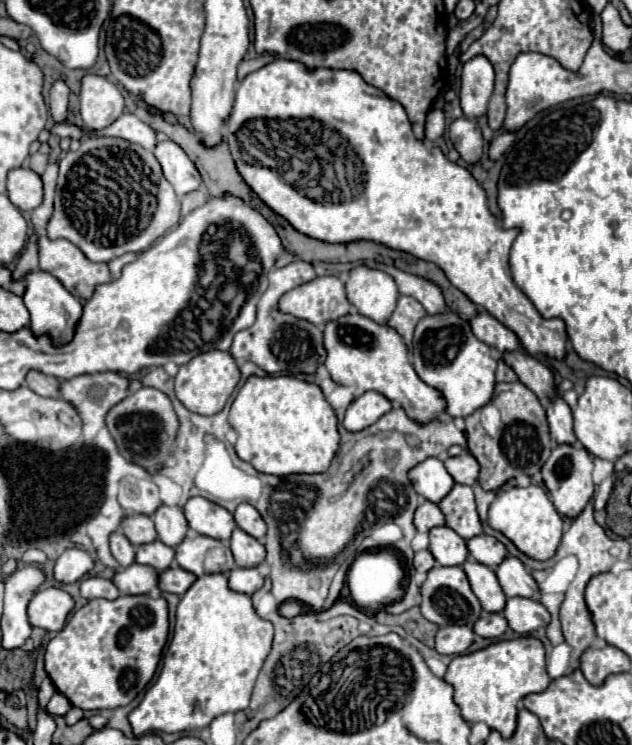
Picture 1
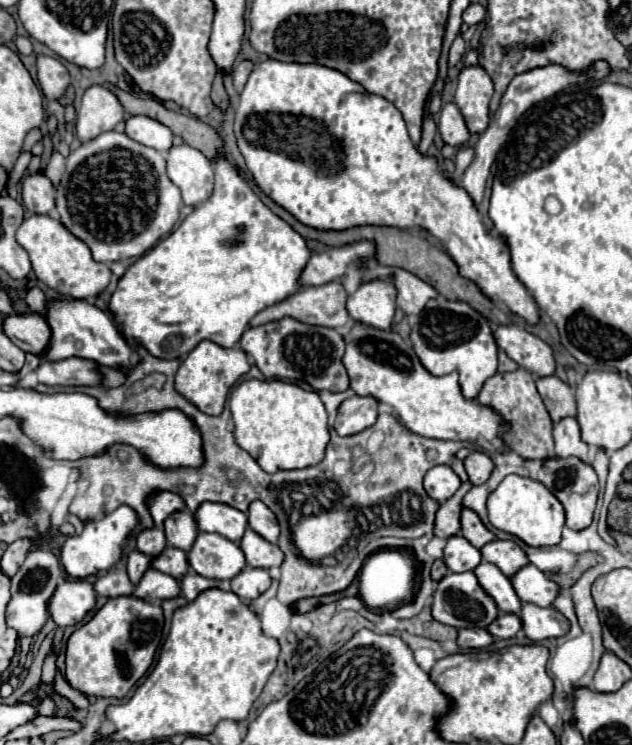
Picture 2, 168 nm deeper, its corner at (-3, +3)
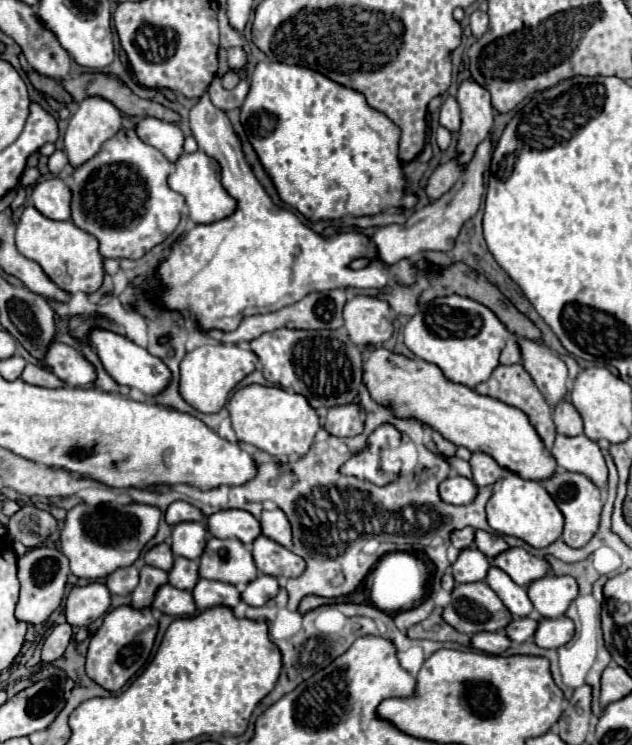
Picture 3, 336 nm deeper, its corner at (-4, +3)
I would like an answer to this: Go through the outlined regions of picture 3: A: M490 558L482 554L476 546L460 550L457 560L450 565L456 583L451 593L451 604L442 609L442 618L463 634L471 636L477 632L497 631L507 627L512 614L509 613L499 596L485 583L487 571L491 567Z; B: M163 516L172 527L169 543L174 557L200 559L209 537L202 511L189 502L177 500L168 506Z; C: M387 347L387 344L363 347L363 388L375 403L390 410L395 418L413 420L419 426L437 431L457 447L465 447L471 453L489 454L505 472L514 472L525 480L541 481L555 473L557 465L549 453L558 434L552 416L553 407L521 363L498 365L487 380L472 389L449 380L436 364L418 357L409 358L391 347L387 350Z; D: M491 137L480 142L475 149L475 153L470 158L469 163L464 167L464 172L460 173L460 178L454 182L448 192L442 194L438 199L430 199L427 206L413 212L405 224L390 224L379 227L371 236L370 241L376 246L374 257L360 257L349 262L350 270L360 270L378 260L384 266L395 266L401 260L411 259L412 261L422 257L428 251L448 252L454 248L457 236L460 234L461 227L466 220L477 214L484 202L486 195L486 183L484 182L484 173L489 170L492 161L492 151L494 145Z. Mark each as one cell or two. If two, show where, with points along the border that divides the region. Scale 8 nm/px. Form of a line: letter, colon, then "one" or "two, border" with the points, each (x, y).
A: two, border (484, 581), (470, 581), (456, 583)
B: two, border (204, 522), (185, 520), (179, 521), (172, 527)
C: two, border (473, 389), (482, 395), (490, 395), (520, 409), (529, 420), (544, 447), (549, 451)
D: one

